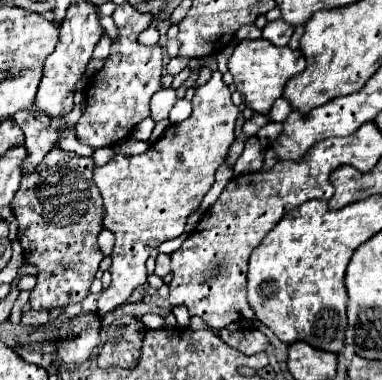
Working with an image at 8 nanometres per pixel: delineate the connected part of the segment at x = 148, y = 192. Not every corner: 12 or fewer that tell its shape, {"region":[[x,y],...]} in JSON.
{"region":[[216,70],[190,118],[94,170],[116,238],[100,316],[146,282],[236,138]]}

